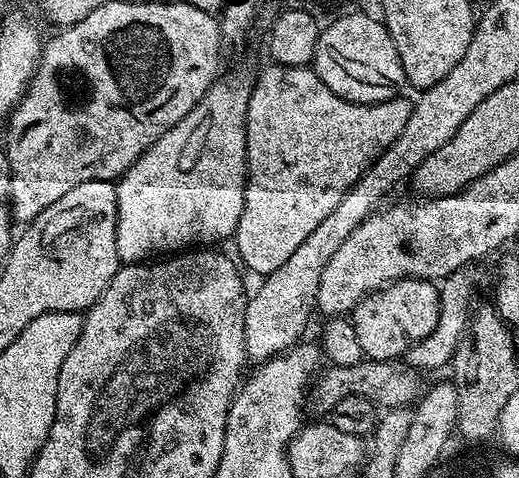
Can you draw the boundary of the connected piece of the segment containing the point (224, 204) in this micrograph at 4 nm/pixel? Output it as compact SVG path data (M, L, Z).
M226 76L215 80L200 103L196 103L196 107L192 107L192 111L188 111L188 115L184 115L184 119L169 129L151 149L144 151L144 155L140 155L140 159L136 159L136 163L132 163L132 167L128 167L128 171L117 182L116 247L119 262L142 263L171 251L214 247L217 241L226 241L229 237L231 240L237 234L246 202L248 101L232 101L232 93L226 91L226 85L234 85L232 81L234 79Z

